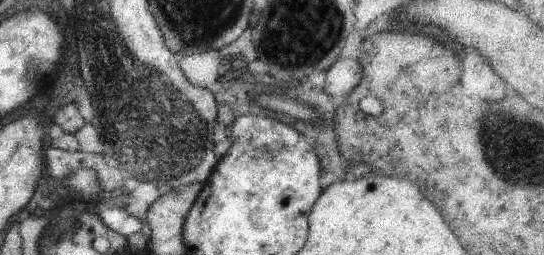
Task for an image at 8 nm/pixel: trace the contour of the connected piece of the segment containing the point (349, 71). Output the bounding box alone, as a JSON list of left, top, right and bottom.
[322,54,362,96]

